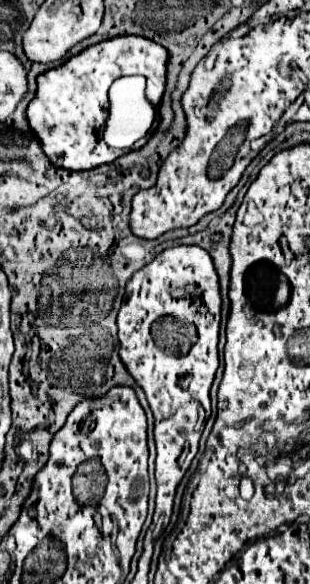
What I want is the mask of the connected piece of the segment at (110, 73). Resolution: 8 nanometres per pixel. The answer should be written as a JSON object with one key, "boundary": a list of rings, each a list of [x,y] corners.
{"boundary":[[[119,36],[93,44],[65,64],[39,74],[37,92],[27,106],[27,122],[49,162],[67,170],[89,170],[119,158],[123,150],[109,148],[103,142],[109,86],[123,74],[141,74],[149,80],[149,102],[159,104],[165,90],[167,62],[169,54],[163,46],[145,38]]]}

